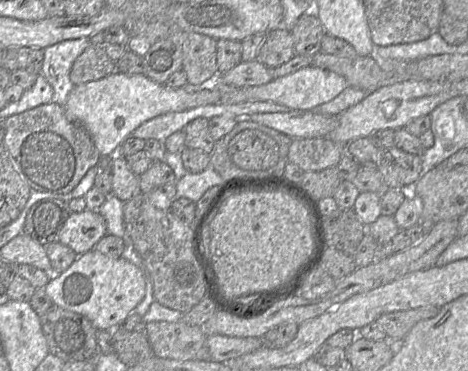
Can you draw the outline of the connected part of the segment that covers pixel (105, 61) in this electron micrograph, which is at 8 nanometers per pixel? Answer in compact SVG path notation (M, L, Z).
M91 44L73 63L70 80L74 86L100 80L116 71L116 63L106 54L104 45Z

